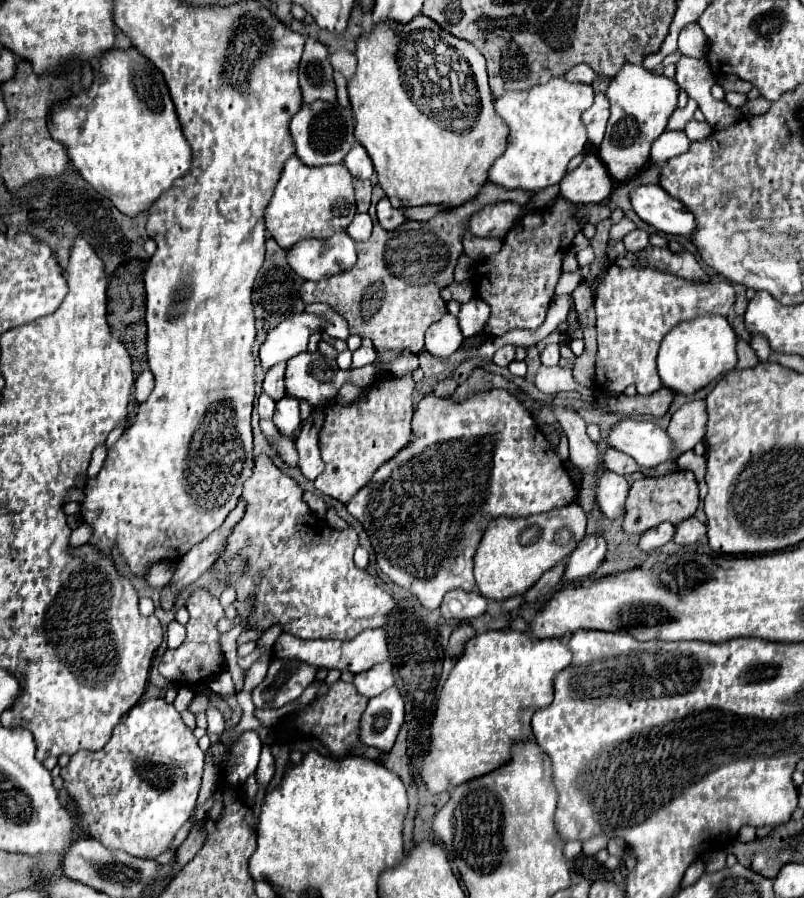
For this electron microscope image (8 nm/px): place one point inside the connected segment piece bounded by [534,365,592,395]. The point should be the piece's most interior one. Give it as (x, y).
(550, 380)

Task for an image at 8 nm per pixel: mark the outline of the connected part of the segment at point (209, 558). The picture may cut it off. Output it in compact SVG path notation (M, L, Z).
M240 499L238 505L226 517L226 521L212 535L208 535L202 543L194 545L194 549L190 549L186 553L188 557L184 555L178 561L178 569L176 569L170 585L166 585L162 589L162 599L160 599L162 609L172 609L174 601L176 601L176 595L180 593L180 589L186 587L186 585L190 585L192 581L196 581L206 569L210 569L214 565L214 561L222 555L222 549L226 549L228 533L244 517L244 513L246 513L244 507L246 507L246 501Z

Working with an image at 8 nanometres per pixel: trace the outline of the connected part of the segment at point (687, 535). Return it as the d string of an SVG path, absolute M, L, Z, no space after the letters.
M688 517L676 525L676 533L674 533L672 541L684 547L684 545L698 543L704 535L706 535L706 525L700 523L696 517Z

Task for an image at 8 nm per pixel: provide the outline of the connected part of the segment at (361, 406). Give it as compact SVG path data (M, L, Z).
M412 375L382 377L368 389L362 403L342 407L336 403L326 405L326 421L320 429L320 451L324 471L316 477L314 487L324 495L330 495L342 503L348 503L372 475L392 459L412 437L412 411L414 411L414 387Z

